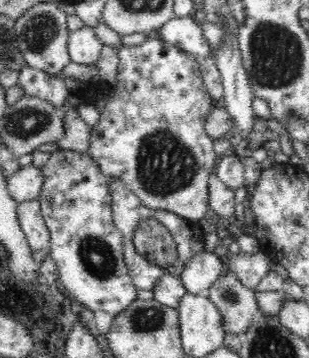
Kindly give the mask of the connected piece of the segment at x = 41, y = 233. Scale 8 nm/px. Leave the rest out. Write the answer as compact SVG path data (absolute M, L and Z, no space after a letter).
M39 199L17 203L16 207L21 229L32 250L32 257L40 265L50 254L51 236L41 214Z

